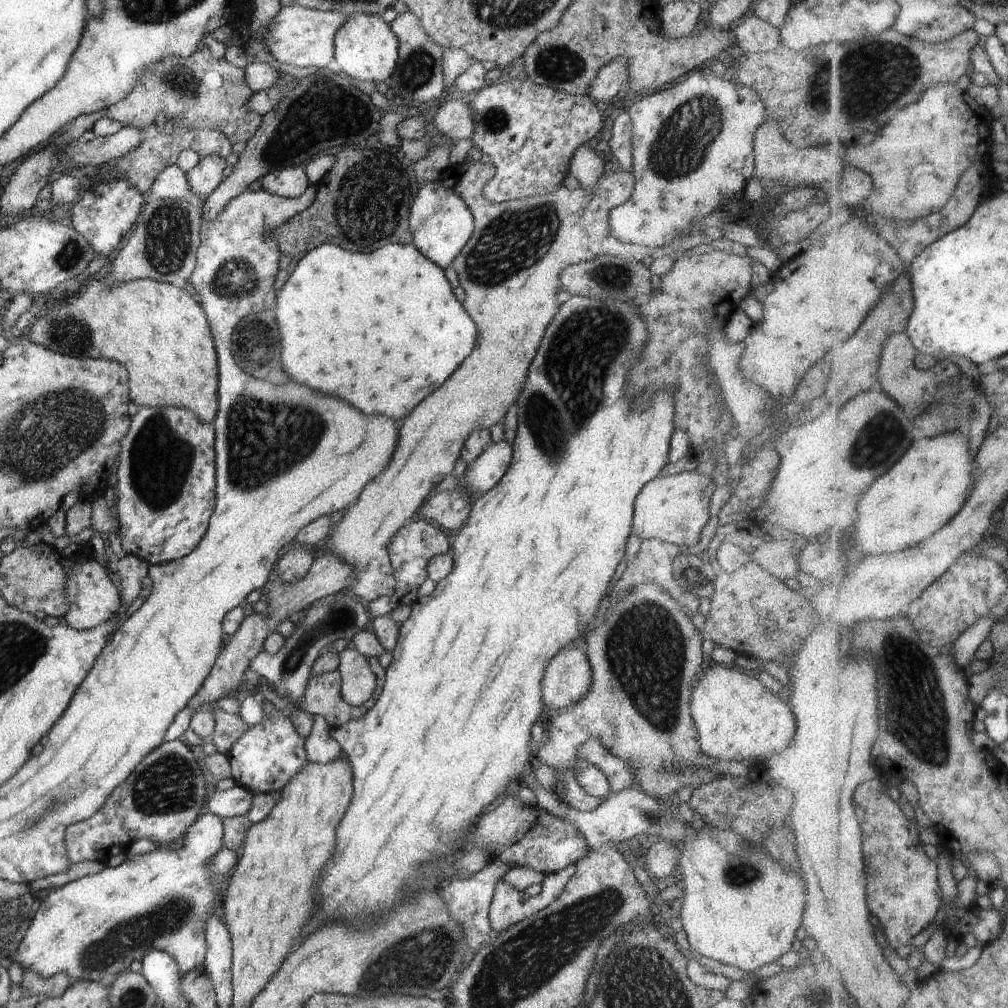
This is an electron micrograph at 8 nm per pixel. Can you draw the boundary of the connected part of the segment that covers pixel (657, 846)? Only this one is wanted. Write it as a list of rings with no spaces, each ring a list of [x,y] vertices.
[[[657,840],[644,856],[645,870],[657,882],[660,878],[674,877],[680,850],[674,842]]]

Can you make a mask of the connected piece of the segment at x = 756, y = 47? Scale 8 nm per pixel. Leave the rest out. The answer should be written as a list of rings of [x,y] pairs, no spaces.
[[[750,13],[731,27],[731,33],[746,53],[770,53],[782,45],[779,29]]]

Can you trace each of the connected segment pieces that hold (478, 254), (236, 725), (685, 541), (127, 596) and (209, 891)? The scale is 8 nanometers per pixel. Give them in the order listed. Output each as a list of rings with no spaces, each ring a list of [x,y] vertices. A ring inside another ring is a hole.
[[[478,161],[450,167],[449,175],[442,174],[439,181],[448,190],[454,190],[456,196],[464,200],[464,204],[470,208],[474,218],[475,230],[472,238],[462,248],[460,255],[456,256],[452,266],[456,270],[462,290],[466,293],[466,300],[462,306],[478,328],[476,348],[440,388],[434,390],[426,400],[422,400],[420,406],[416,406],[416,410],[408,418],[404,418],[400,426],[398,444],[394,448],[392,460],[388,462],[388,468],[384,468],[384,472],[380,472],[372,482],[366,484],[366,488],[358,498],[358,504],[354,504],[348,510],[348,514],[344,516],[344,520],[340,520],[340,524],[334,528],[335,532],[332,534],[330,552],[356,570],[356,578],[352,584],[346,586],[346,593],[356,596],[365,605],[376,598],[390,598],[396,592],[396,580],[392,576],[388,544],[404,524],[418,516],[426,496],[428,497],[448,475],[454,474],[455,464],[461,457],[461,450],[464,448],[464,442],[468,440],[468,434],[472,434],[472,430],[478,430],[478,428],[489,430],[492,426],[499,424],[506,418],[510,406],[519,400],[532,360],[536,357],[542,341],[542,334],[561,306],[556,296],[561,289],[560,272],[570,264],[592,261],[606,255],[630,261],[642,261],[647,256],[654,260],[666,256],[670,256],[672,260],[678,260],[684,257],[688,250],[700,246],[703,242],[702,229],[697,226],[698,224],[694,224],[693,232],[684,232],[670,244],[662,247],[644,247],[620,242],[608,228],[608,212],[627,202],[635,190],[634,176],[621,168],[606,171],[598,180],[594,190],[586,190],[586,188],[567,190],[560,185],[554,192],[544,196],[532,196],[501,203],[490,202],[482,194],[484,184],[491,181],[495,175],[496,170],[493,165]]]
[[[220,708],[214,709],[212,714],[214,714],[216,724],[209,741],[216,746],[217,752],[227,754],[236,743],[236,740],[244,732],[250,730],[250,726],[237,715],[228,714],[224,710],[220,710]]]
[[[696,471],[653,479],[636,496],[631,533],[642,540],[657,539],[676,547],[695,546],[709,520],[709,505],[715,489],[710,476]]]
[[[127,554],[120,559],[117,564],[117,571],[120,584],[120,600],[121,605],[130,606],[142,591],[142,579],[148,576],[149,566],[146,562],[142,562],[140,558]]]
[[[211,813],[204,814],[185,831],[182,840],[176,845],[158,847],[116,868],[107,867],[98,874],[46,891],[39,910],[32,913],[32,923],[23,942],[18,944],[17,956],[4,962],[18,962],[23,971],[32,970],[42,978],[51,978],[64,972],[78,981],[102,982],[129,971],[133,961],[142,962],[144,952],[156,948],[174,958],[183,975],[200,966],[204,967],[208,952],[204,940],[204,922],[212,914],[221,911],[222,902],[222,894],[208,866],[210,858],[214,858],[221,849],[223,820]]]

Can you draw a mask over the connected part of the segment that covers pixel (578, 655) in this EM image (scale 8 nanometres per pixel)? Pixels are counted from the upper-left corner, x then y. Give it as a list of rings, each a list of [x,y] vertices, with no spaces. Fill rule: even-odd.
[[[564,648],[552,664],[548,664],[542,694],[544,702],[552,708],[568,708],[586,696],[592,684],[592,670],[585,651],[578,648]]]

